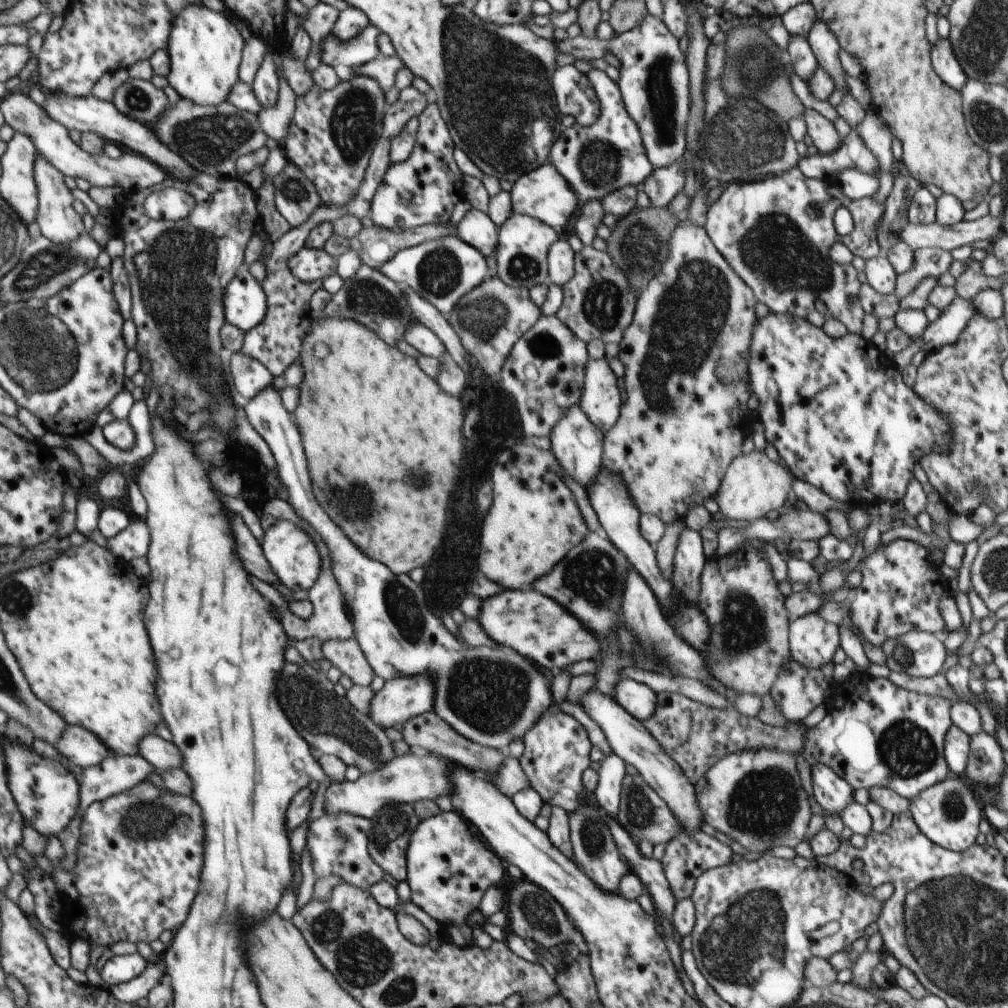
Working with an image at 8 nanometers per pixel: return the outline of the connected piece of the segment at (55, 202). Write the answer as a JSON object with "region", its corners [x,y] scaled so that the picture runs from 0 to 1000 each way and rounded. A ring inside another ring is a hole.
{"region":[[[36,152],[34,163],[34,178],[37,185],[37,197],[39,207],[37,208],[37,225],[48,238],[53,241],[71,241],[81,232],[85,232],[82,216],[73,208],[71,200],[71,189],[63,182],[63,173],[60,168],[57,168],[45,155]]]}

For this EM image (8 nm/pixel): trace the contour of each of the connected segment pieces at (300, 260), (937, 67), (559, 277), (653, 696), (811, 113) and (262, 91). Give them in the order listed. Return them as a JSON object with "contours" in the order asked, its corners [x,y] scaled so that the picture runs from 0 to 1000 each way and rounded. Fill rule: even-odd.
{"contours":[[[[300,245],[287,256],[288,270],[300,280],[307,281],[321,278],[330,273],[334,265],[334,257],[321,247]]],[[[931,39],[924,48],[924,63],[931,75],[948,89],[958,83],[959,73],[947,57],[942,39]]],[[[554,238],[543,253],[545,278],[558,285],[570,272],[570,251],[562,238]]],[[[616,673],[609,694],[635,717],[649,710],[652,702],[652,688],[649,685],[628,674]]],[[[800,108],[797,117],[802,124],[801,141],[806,142],[813,152],[827,152],[834,145],[833,133],[815,113],[808,108]]],[[[264,54],[250,83],[252,93],[263,107],[274,100],[277,88],[277,73],[270,55]]]]}

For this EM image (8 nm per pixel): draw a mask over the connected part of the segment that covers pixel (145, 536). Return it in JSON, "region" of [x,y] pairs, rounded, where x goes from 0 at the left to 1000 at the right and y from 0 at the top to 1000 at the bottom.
{"region":[[[134,514],[124,526],[106,537],[108,548],[126,560],[146,552],[150,533],[143,515]]]}

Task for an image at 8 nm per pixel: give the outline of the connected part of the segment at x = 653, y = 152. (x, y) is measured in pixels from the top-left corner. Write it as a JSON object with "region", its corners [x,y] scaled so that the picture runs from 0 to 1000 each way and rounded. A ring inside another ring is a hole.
{"region":[[[643,14],[640,19],[626,31],[614,34],[604,41],[595,40],[593,37],[585,38],[573,35],[569,38],[551,40],[554,54],[565,53],[570,59],[600,58],[601,54],[609,54],[616,62],[615,79],[613,85],[620,99],[621,111],[630,119],[636,132],[643,160],[648,167],[663,166],[674,162],[682,149],[682,136],[680,126],[684,117],[684,69],[680,52],[674,47],[674,40],[665,34],[663,27],[649,16]]]}

